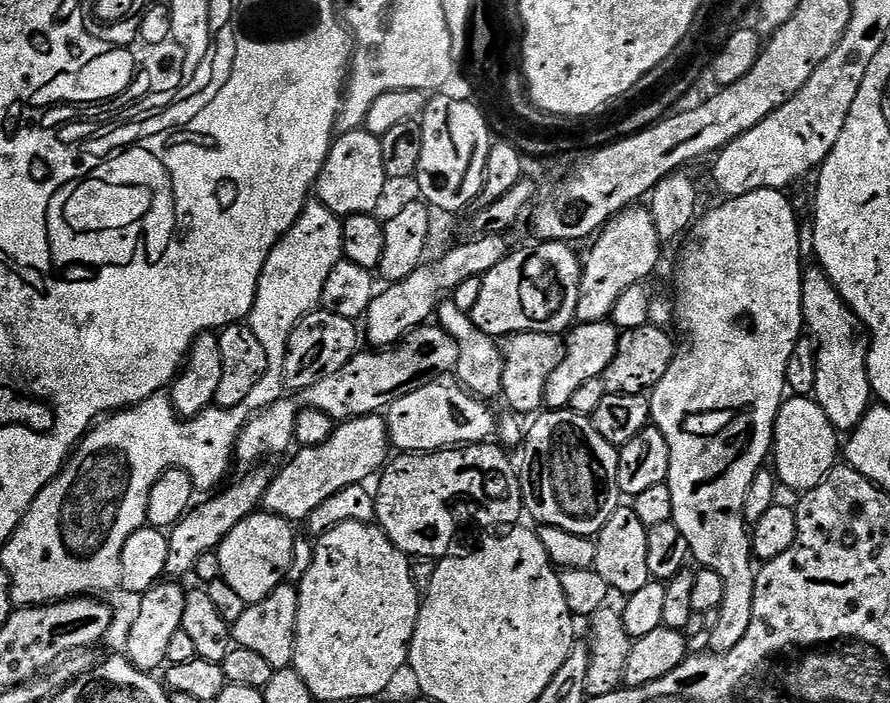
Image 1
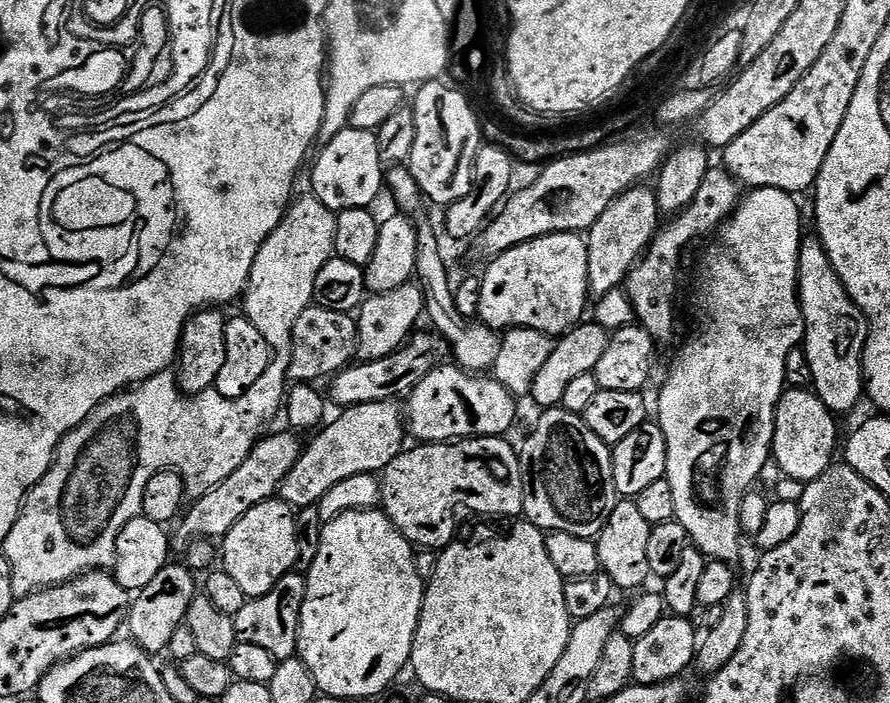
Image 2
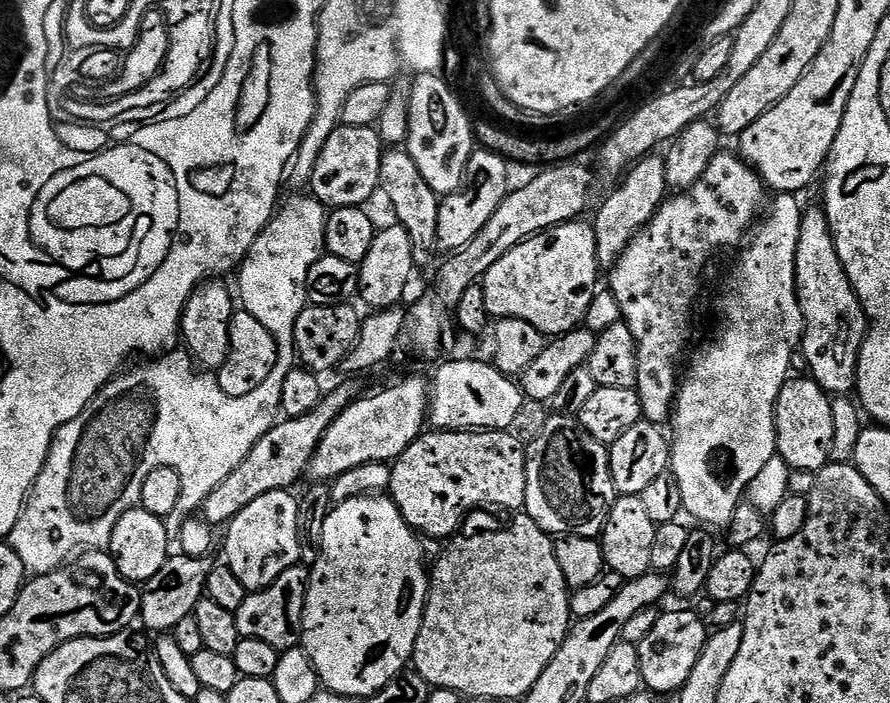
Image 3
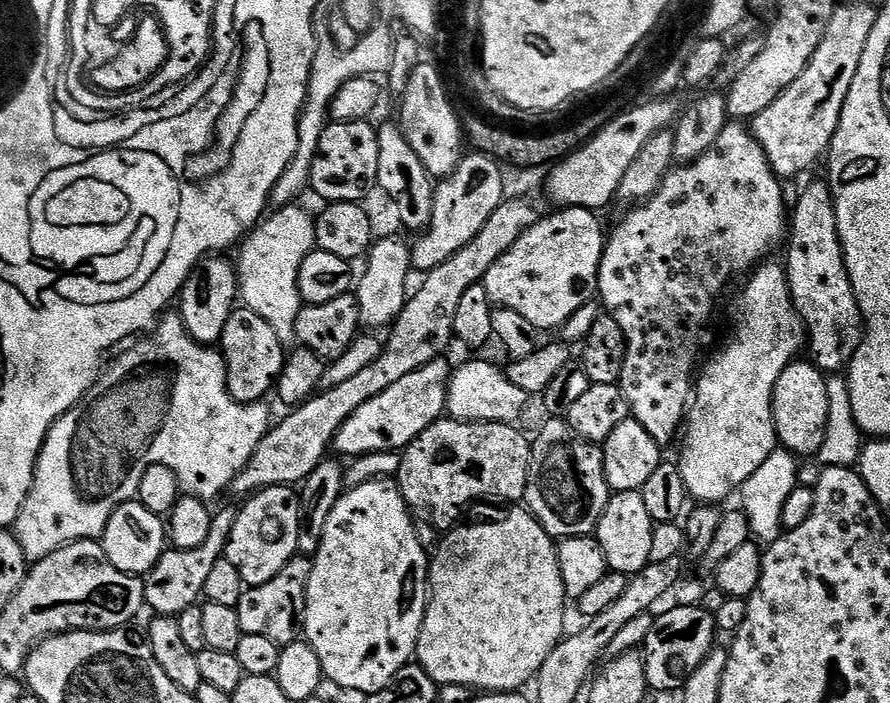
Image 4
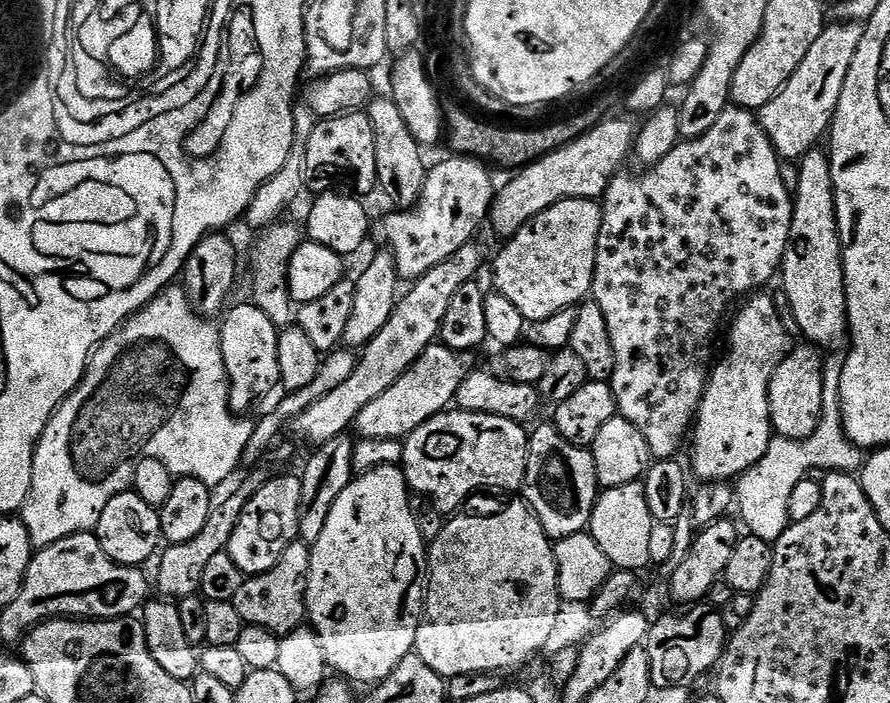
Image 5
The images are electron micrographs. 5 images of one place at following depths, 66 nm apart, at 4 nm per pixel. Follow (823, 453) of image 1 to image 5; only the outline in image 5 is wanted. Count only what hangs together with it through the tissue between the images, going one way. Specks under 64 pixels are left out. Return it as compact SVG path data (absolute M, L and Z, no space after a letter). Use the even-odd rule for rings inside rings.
M793 347L784 361L777 366L768 387L768 409L772 411L775 435L786 439L810 438L822 414L823 366L822 356L815 347Z

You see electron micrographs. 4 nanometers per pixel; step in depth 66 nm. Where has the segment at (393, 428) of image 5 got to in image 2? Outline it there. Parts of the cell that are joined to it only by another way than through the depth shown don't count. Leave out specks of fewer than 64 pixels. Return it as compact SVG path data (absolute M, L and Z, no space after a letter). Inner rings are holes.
M396 400L366 402L353 408L344 408L341 416L331 424L325 423L315 433L312 441L307 441L301 451L294 470L283 480L279 497L294 510L319 505L322 494L354 474L380 474L405 447L406 424L402 419L402 408Z

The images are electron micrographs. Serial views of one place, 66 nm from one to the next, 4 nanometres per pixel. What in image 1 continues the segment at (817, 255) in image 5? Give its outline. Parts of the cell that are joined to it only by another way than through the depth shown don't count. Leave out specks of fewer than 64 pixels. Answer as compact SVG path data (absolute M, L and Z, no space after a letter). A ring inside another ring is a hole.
M812 266L804 272L802 310L807 331L812 331L817 344L814 399L820 403L837 433L851 433L862 422L874 400L868 377L868 329L852 313L842 294L838 294L824 269L819 266Z

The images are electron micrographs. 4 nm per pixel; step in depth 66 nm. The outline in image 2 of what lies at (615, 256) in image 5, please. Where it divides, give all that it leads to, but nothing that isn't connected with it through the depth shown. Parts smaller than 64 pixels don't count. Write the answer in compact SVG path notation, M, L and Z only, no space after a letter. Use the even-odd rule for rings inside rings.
M709 167L702 186L690 207L673 215L668 225L659 229L648 249L633 265L626 279L626 291L636 311L636 320L653 341L668 340L676 324L676 283L680 280L680 259L695 240L711 237L732 215L742 199L741 185L723 167Z

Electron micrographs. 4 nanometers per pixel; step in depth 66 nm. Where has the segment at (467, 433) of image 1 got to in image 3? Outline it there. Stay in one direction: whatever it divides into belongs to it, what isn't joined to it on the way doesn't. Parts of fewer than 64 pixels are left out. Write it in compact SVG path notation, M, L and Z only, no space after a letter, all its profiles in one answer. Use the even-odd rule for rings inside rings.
M452 360L444 364L436 372L436 377L430 380L430 407L427 419L431 427L445 432L470 432L487 430L499 432L511 429L512 423L520 416L520 411L526 405L526 397L520 390L519 383L511 376L503 376L495 363L483 364L480 360Z

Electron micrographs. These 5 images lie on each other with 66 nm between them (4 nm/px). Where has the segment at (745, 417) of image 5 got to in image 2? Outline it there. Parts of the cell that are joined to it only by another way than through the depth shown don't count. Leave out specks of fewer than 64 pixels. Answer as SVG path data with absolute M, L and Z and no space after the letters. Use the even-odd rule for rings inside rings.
M753 188L736 205L732 215L720 225L711 237L708 249L700 260L700 273L696 276L696 333L685 342L660 388L660 397L654 400L654 416L658 421L662 434L666 438L666 454L668 470L666 479L670 482L670 490L674 490L674 519L688 531L689 541L699 547L709 561L736 562L740 556L740 507L742 498L759 481L760 471L772 454L772 439L776 425L776 407L786 391L784 375L788 372L788 355L797 351L804 338L804 315L800 309L800 293L798 291L798 254L800 253L800 208L796 205L797 197L786 190L777 188Z

